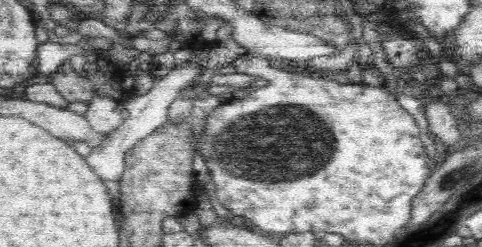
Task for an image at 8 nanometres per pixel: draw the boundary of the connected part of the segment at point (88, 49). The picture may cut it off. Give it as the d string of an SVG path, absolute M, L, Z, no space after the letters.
M80 40L75 44L58 44L54 42L45 42L40 44L34 57L34 69L36 75L54 75L61 70L61 65L70 63L75 55L83 55L87 58L95 56L97 49L93 42L89 40Z

